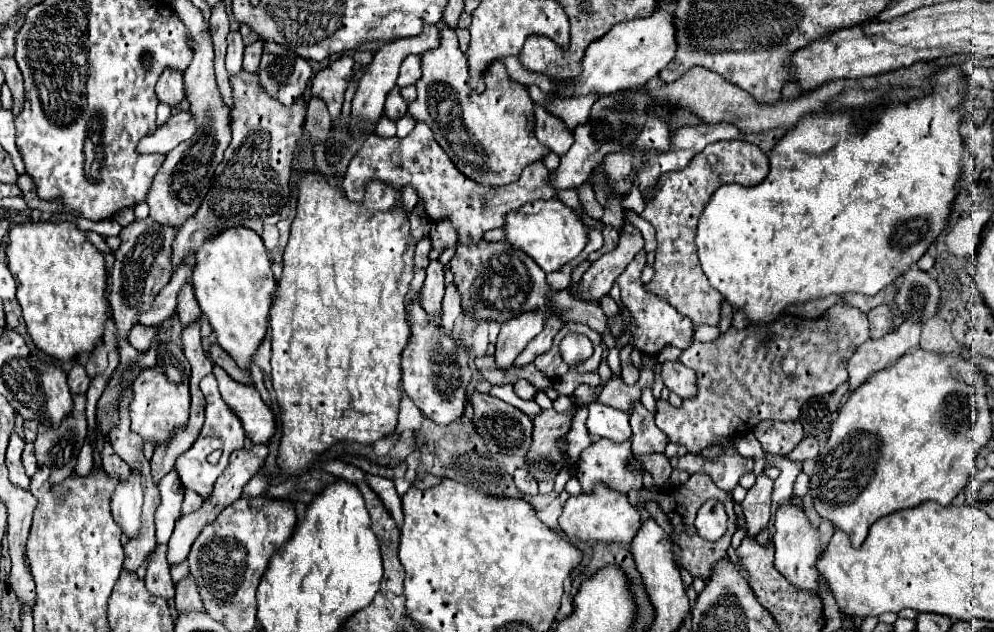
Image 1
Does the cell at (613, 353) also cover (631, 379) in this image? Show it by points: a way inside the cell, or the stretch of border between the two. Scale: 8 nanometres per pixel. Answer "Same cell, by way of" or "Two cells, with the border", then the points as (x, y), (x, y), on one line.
Two cells, with the border (620, 350), (619, 357), (621, 361), (621, 376), (623, 381)

